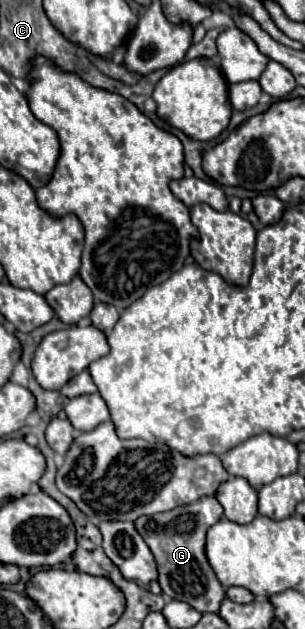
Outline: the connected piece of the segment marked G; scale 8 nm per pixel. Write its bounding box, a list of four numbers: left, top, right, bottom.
[134,496,224,612]

